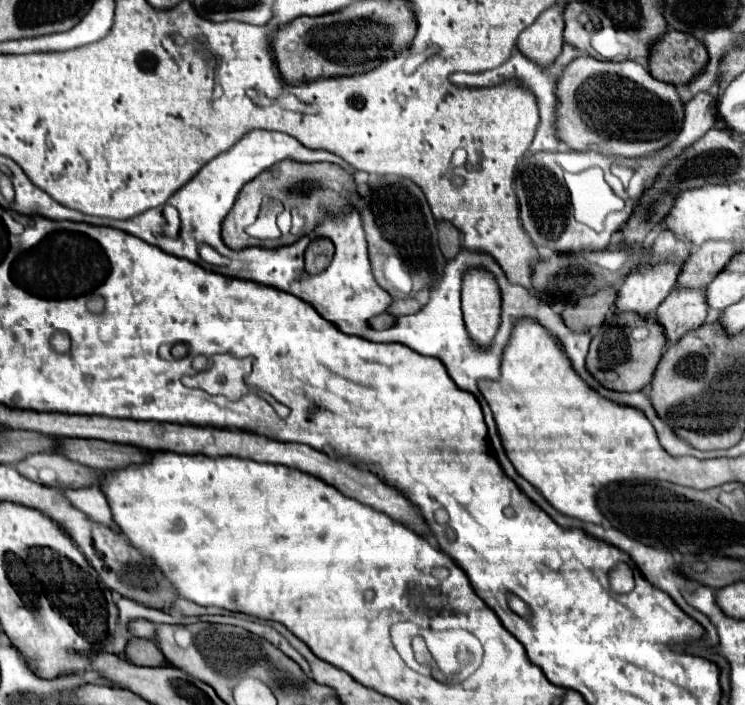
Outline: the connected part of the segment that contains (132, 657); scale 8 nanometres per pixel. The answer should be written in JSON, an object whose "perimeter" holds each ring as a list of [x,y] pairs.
{"perimeter":[[[129,638],[127,648],[125,648],[127,660],[137,664],[137,666],[163,666],[165,656],[157,648],[153,640],[143,640],[143,638]]]}

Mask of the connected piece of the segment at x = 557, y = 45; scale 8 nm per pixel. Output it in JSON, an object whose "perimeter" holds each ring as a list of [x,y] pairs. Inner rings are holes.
{"perimeter":[[[555,4],[547,8],[529,28],[525,28],[519,38],[517,38],[517,48],[525,54],[531,56],[537,64],[545,66],[551,64],[563,48],[563,8],[567,4]]]}

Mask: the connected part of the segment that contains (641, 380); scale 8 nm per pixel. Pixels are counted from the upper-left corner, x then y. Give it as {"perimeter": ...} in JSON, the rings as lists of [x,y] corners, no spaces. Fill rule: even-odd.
{"perimeter":[[[613,322],[601,324],[599,332],[591,340],[591,348],[587,354],[587,368],[605,388],[637,392],[651,382],[651,376],[655,374],[655,368],[663,356],[665,346],[667,338],[663,336],[663,328],[659,328],[659,322],[651,322],[649,332],[645,332],[645,338],[641,340],[635,340],[635,336],[623,326],[617,326]]]}

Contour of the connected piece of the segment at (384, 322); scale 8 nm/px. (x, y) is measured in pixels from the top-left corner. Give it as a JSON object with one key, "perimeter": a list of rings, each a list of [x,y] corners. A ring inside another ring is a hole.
{"perimeter":[[[383,312],[383,314],[379,314],[379,316],[375,316],[375,318],[371,318],[371,328],[375,328],[375,330],[385,330],[385,328],[391,328],[393,324],[395,324],[395,320],[397,318],[393,318],[389,312]]]}

